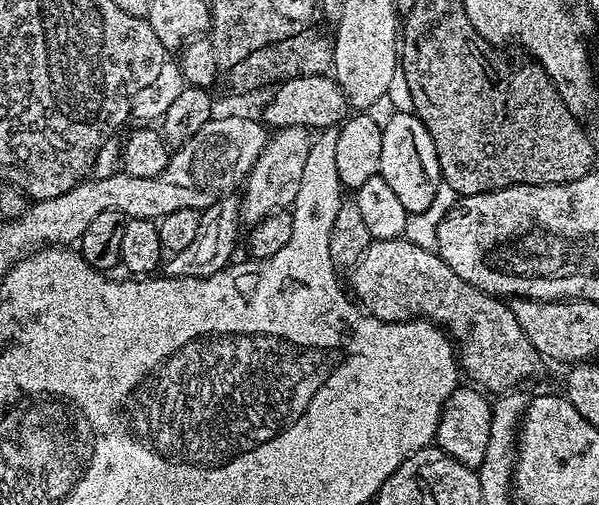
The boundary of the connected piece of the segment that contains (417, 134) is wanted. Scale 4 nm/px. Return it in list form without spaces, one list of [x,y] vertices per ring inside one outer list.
[[[395,111],[393,115],[382,124],[380,174],[399,196],[408,214],[428,210],[428,206],[432,206],[432,198],[436,198],[438,185],[442,183],[436,146],[432,146],[432,134],[428,134],[424,122],[420,122],[413,112]]]

